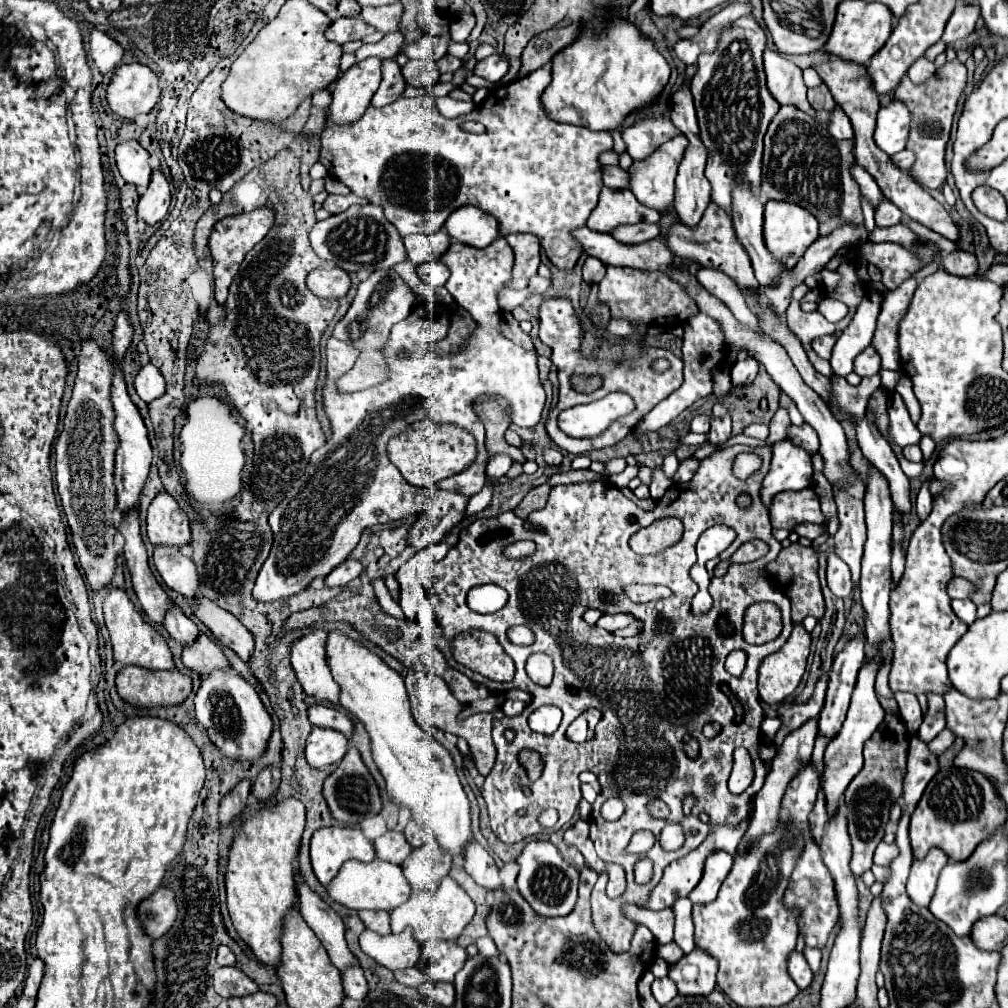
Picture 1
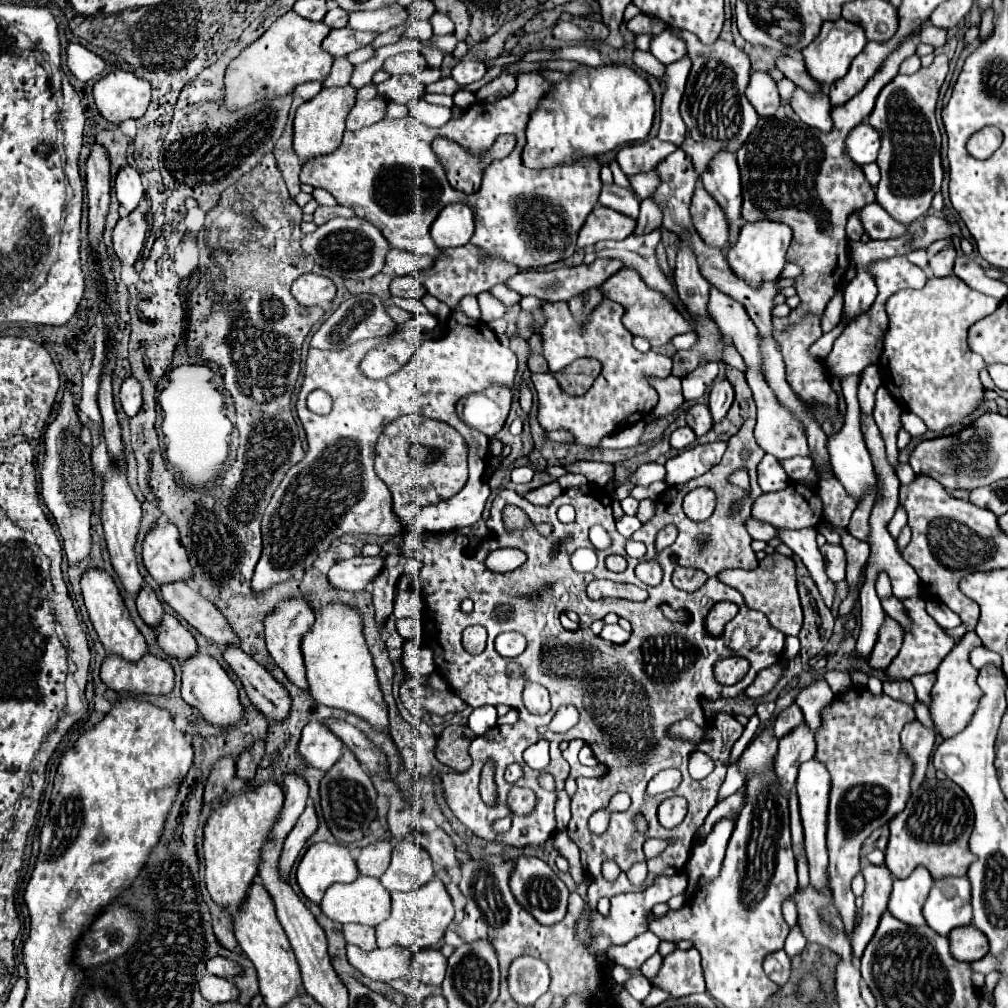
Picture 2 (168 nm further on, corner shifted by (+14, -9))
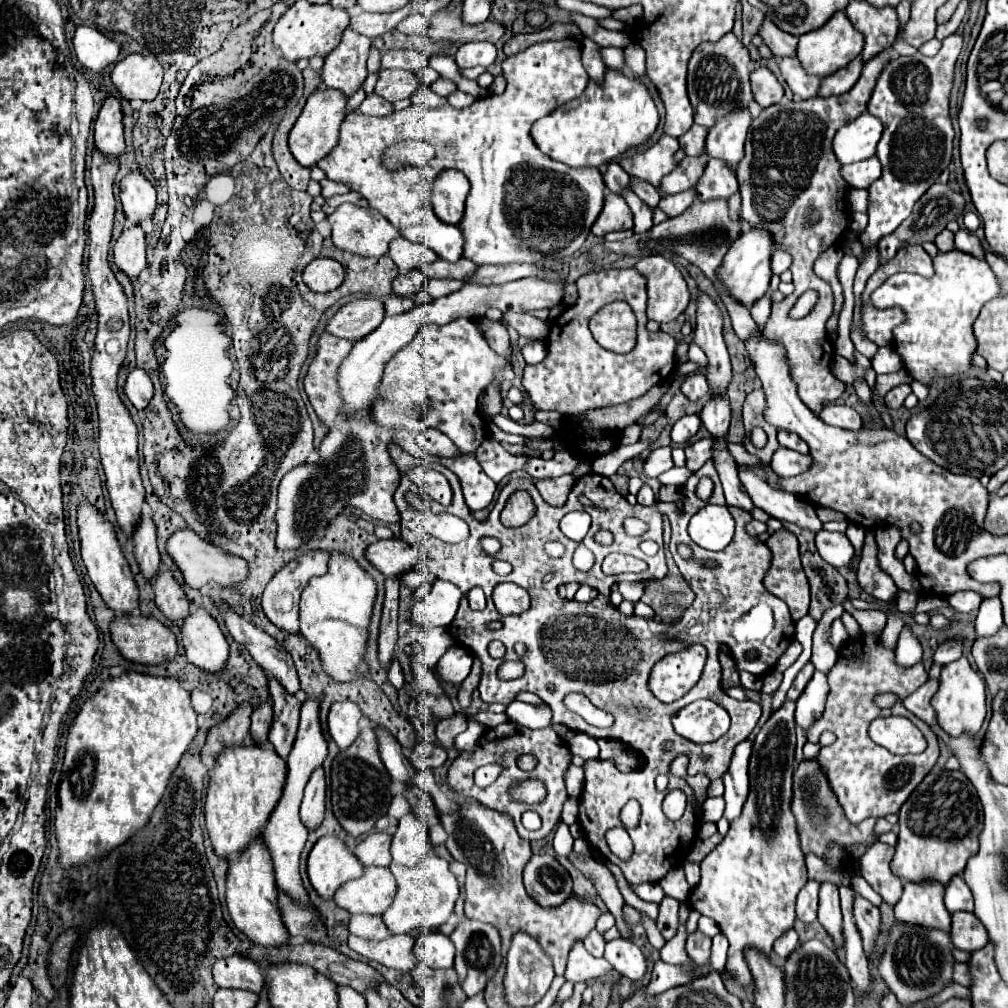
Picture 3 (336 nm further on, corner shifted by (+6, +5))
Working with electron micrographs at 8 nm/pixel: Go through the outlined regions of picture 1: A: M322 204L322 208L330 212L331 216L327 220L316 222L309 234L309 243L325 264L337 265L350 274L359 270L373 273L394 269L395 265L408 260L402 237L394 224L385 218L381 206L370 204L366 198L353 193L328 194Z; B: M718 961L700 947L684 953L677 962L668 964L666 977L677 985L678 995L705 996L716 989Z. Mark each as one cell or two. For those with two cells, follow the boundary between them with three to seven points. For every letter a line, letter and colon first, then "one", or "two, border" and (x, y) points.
A: two, border (367, 203), (353, 204), (343, 211), (331, 215)
B: one

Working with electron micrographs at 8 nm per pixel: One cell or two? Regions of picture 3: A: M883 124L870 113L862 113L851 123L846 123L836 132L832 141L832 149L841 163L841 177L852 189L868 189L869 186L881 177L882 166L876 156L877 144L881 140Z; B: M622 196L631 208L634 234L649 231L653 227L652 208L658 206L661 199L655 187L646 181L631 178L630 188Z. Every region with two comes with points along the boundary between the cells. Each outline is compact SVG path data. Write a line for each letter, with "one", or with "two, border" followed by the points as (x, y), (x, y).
A: two, border (875, 156), (858, 161), (842, 165)
B: two, border (630, 187), (644, 202), (652, 207)

